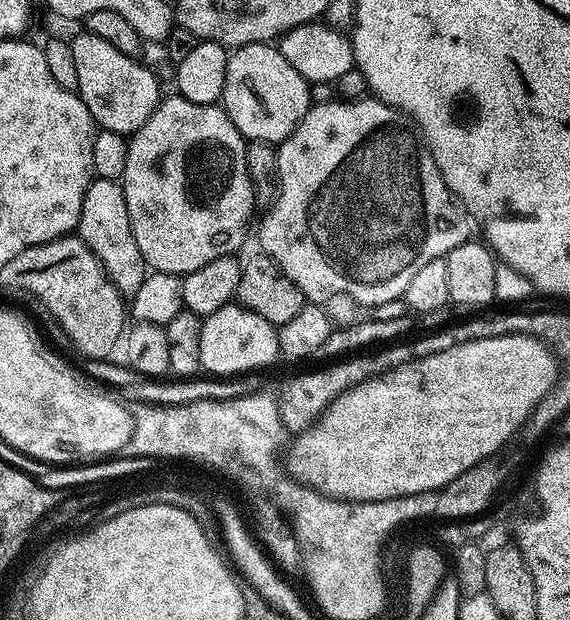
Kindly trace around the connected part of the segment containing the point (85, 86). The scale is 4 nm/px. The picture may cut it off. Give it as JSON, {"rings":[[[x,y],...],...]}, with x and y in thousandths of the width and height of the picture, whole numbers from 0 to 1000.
{"rings":[[[140,52],[133,61],[123,63],[123,69],[128,77],[128,105],[135,108],[135,135],[139,137],[135,150],[139,160],[156,174],[168,205],[218,219],[237,216],[251,205],[254,194],[268,187],[268,181],[282,163],[279,132],[272,127],[270,116],[261,108],[249,106],[244,94],[228,94],[205,84],[205,77],[198,77],[198,71],[189,71],[186,65],[177,65],[177,58]]]}

